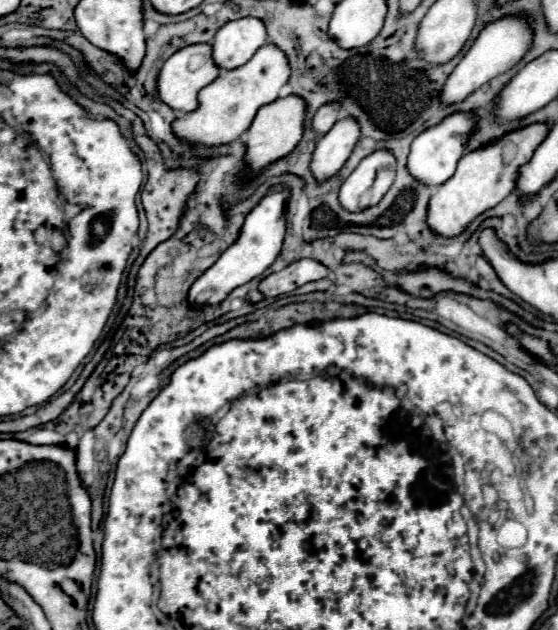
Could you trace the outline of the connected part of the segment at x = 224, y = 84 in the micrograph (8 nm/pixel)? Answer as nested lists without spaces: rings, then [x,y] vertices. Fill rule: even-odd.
[[[273,44],[261,46],[253,58],[233,70],[223,70],[221,76],[199,92],[199,108],[173,122],[173,132],[187,142],[201,142],[207,146],[227,144],[237,140],[253,122],[257,110],[279,98],[279,90],[289,80],[289,58]]]

